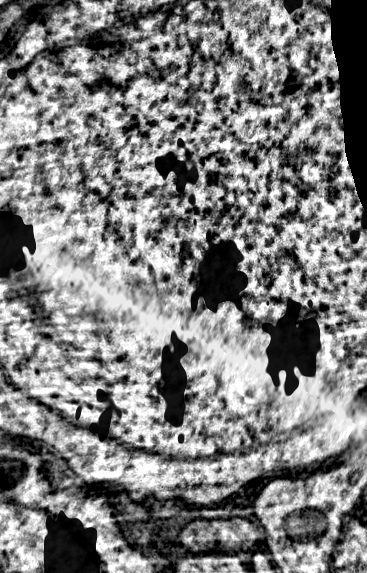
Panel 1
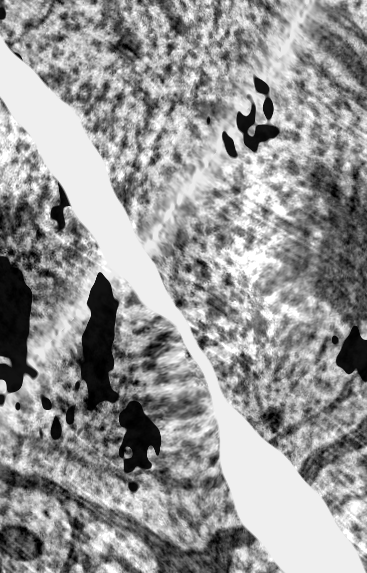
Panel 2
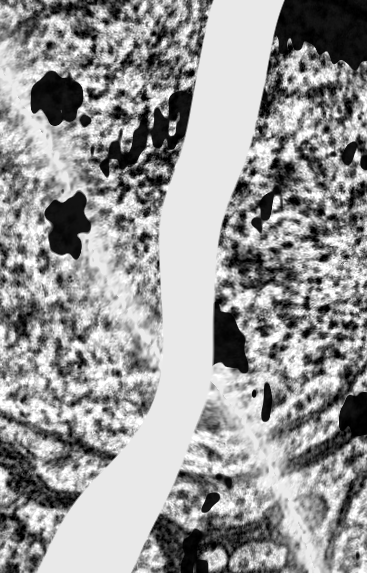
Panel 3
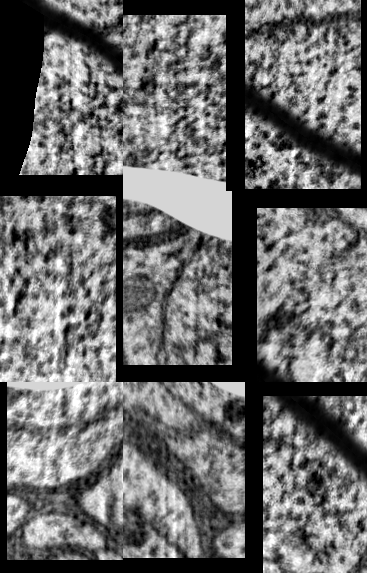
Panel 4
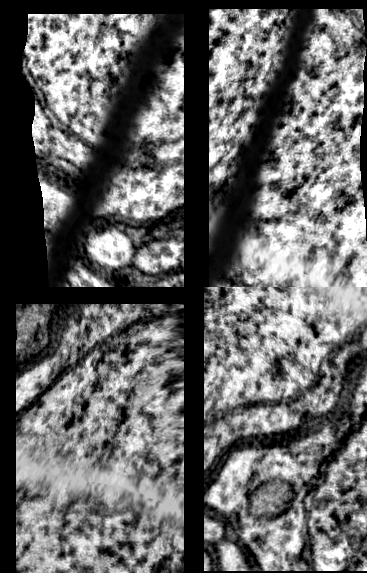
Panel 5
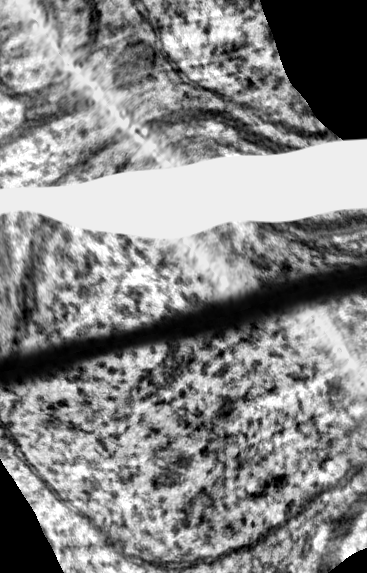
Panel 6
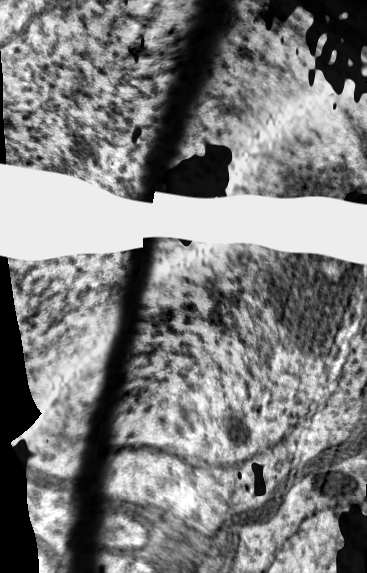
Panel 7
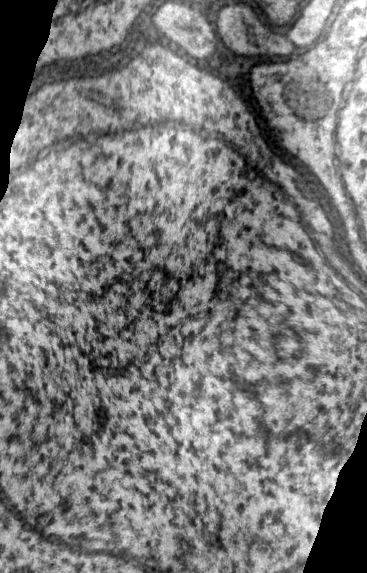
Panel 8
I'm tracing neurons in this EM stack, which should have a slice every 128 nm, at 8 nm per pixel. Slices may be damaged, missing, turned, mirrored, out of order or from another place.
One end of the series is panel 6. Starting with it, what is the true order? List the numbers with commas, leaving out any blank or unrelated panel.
6, 8, 4, 5, 3, 1, 7, 2

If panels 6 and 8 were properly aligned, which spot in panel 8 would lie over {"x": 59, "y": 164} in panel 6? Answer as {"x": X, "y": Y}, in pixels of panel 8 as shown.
{"x": 191, "y": 120}

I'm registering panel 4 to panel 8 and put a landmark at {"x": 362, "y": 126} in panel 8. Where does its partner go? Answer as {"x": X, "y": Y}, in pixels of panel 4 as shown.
{"x": 180, "y": 297}

